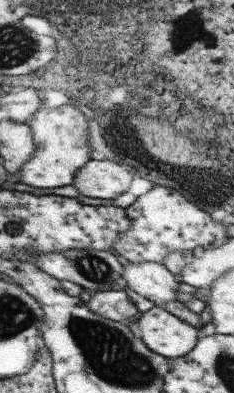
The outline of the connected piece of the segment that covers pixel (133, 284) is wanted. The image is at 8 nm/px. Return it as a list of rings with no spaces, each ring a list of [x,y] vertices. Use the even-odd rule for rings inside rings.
[[[129,262],[124,267],[123,279],[127,281],[127,288],[151,300],[155,306],[177,301],[175,292],[180,283],[163,263]]]

